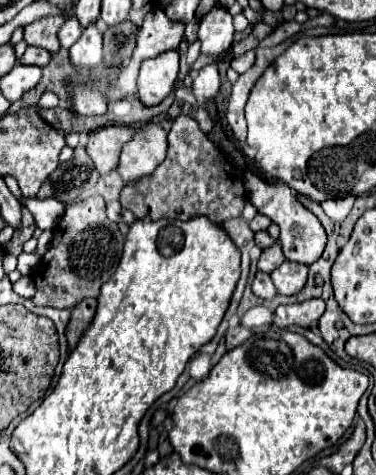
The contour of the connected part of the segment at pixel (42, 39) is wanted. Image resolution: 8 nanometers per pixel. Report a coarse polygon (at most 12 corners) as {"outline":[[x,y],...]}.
{"outline":[[44,16],[26,26],[24,40],[56,54],[64,16]]}

